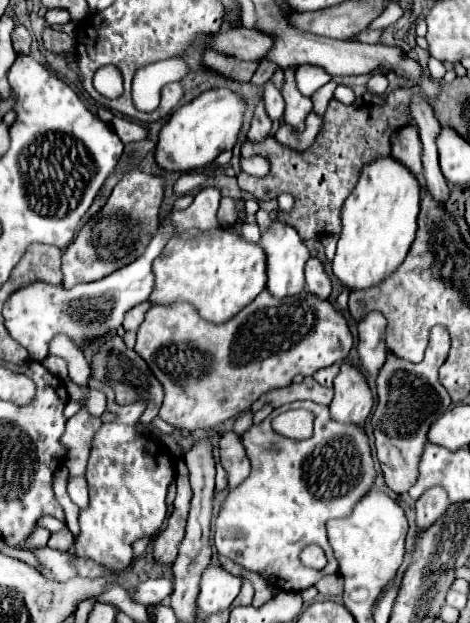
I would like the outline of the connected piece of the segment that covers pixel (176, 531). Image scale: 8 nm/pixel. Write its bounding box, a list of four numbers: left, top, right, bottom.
[153,474,193,564]

